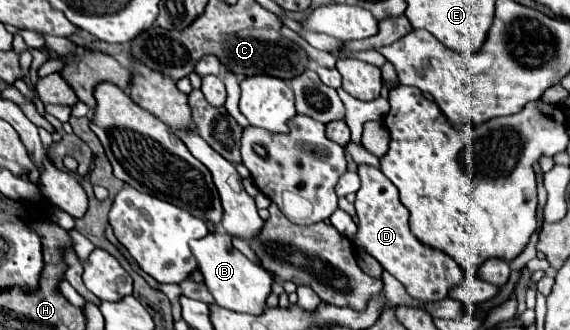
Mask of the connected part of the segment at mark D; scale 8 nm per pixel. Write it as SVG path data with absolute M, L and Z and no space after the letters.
M360 166L358 174L362 186L356 192L354 202L358 216L358 232L354 234L352 244L364 248L370 256L374 256L382 268L386 268L390 274L394 274L396 280L404 284L410 296L426 302L446 298L450 288L466 280L462 268L444 252L426 248L412 236L408 228L408 210L400 202L396 186L392 186L390 180L378 168Z

